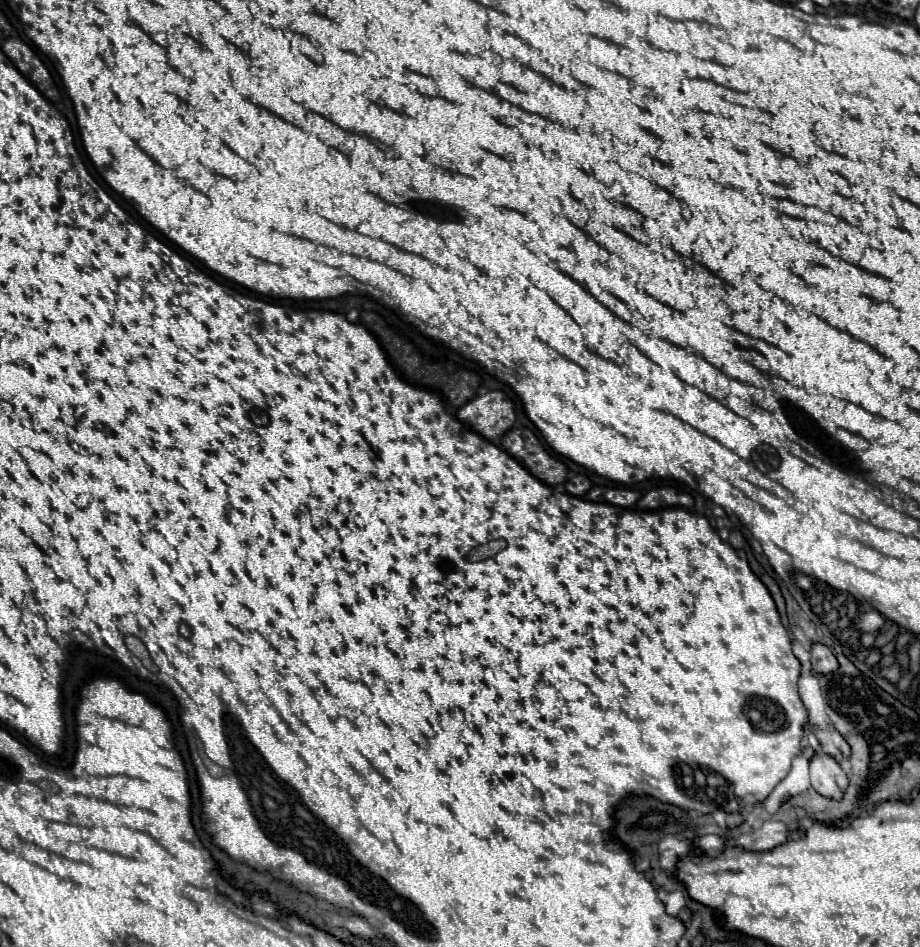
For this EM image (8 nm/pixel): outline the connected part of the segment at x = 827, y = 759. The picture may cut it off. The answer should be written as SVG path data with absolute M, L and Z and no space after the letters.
M818 752L810 758L810 778L816 792L834 800L842 798L844 788L848 786L846 772L838 764L838 760L824 752Z

